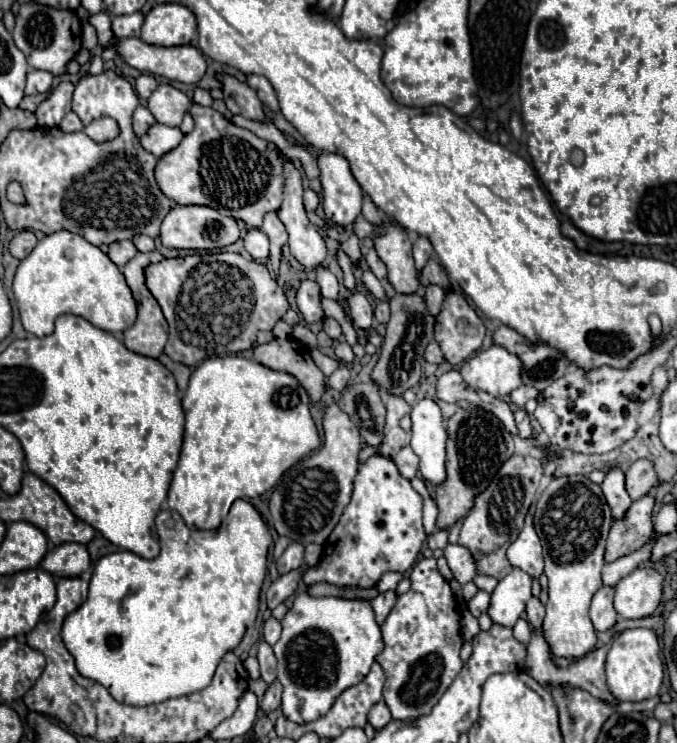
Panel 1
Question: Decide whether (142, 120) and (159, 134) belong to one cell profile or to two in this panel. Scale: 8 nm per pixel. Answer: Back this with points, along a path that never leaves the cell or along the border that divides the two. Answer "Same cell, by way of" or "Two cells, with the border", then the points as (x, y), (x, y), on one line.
Two cells, with the border (140, 137), (144, 136), (151, 129), (151, 126), (154, 126), (156, 123)

